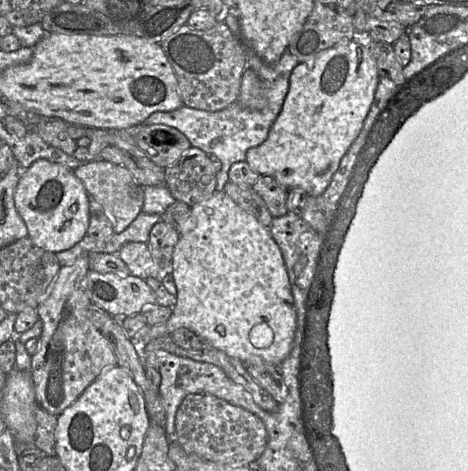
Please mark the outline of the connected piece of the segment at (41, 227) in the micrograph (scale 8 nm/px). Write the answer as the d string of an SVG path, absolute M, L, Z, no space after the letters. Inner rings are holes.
M38 159L26 169L18 183L15 207L27 226L28 237L45 251L68 250L87 233L89 194L73 171L46 159Z

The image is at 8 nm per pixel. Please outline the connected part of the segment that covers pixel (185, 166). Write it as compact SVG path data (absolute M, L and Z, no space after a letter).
M191 146L175 163L165 168L165 186L176 201L184 202L192 207L216 191L216 174L210 157L201 149Z

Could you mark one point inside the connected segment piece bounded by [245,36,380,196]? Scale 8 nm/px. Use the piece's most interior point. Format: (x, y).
(329, 97)

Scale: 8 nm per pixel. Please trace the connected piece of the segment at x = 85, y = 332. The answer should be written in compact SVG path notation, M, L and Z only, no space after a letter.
M83 254L70 266L61 267L51 294L36 308L43 330L38 350L31 356L31 375L37 404L57 417L104 369L117 364L109 342L87 317L92 302L82 281L89 270L88 254Z

